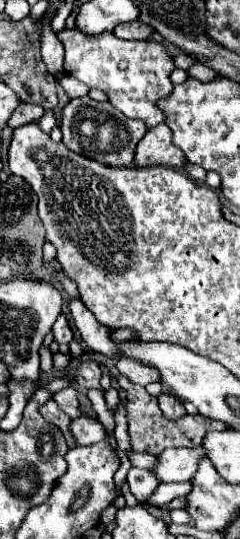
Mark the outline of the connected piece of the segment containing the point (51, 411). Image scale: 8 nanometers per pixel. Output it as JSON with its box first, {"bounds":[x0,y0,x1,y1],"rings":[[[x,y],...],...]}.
{"bounds":[39,400,77,448],"rings":[[[47,400],[47,404],[45,406],[41,406],[41,410],[39,410],[41,414],[43,414],[43,418],[47,418],[51,424],[55,424],[55,426],[59,426],[59,430],[63,432],[63,436],[65,436],[65,440],[67,440],[67,446],[69,448],[75,448],[77,444],[75,444],[75,436],[71,434],[71,430],[69,430],[69,424],[71,424],[71,418],[57,406],[57,402],[55,400]]]}

